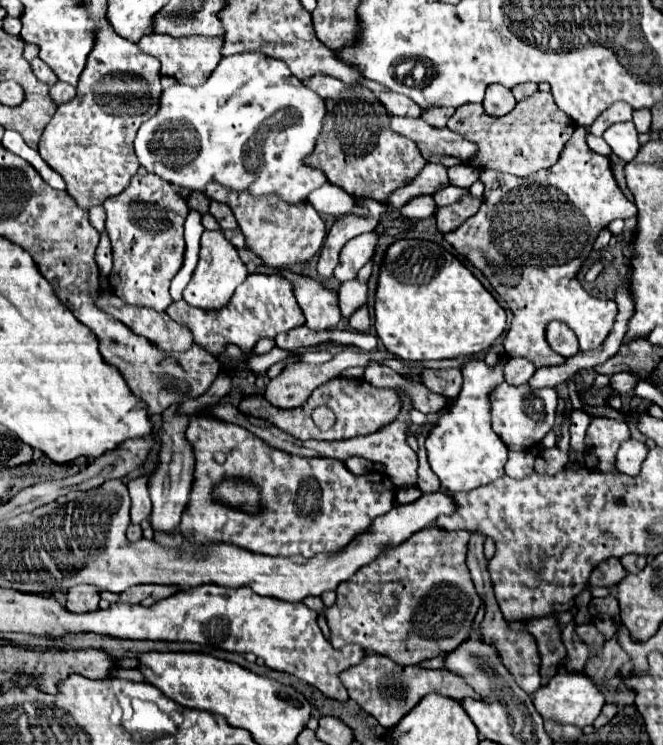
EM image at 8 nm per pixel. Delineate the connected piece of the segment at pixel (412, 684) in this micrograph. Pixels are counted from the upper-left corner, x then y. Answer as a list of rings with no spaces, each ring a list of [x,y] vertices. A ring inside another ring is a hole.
[[[362,664],[352,666],[350,670],[344,670],[344,674],[338,676],[340,682],[346,686],[350,698],[358,702],[362,710],[372,714],[384,728],[392,728],[400,722],[404,714],[408,714],[422,696],[436,692],[454,700],[462,700],[466,696],[480,698],[480,694],[474,692],[460,676],[448,672],[448,670],[362,670]],[[394,682],[400,682],[400,688],[394,688]]]

